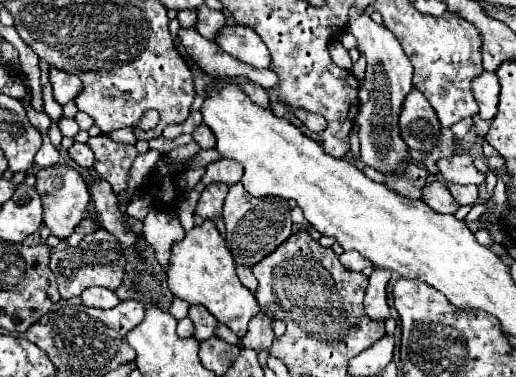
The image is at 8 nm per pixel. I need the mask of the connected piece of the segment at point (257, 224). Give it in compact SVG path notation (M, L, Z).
M241 183L231 185L229 193L225 197L225 205L223 205L223 219L227 225L225 241L227 241L227 247L229 247L235 263L253 267L265 255L275 251L291 235L293 223L291 223L289 211L291 211L291 207L285 199L273 199L273 197L257 199L257 197L249 195Z

